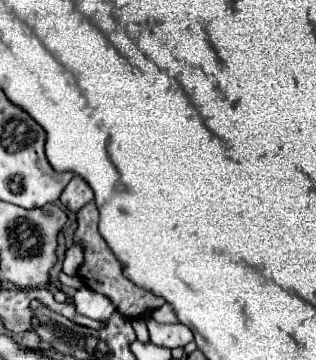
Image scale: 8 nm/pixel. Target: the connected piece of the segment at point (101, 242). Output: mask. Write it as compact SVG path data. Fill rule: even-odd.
M87 203L79 213L77 213L77 229L73 235L73 243L83 245L83 263L77 269L77 275L81 277L81 281L85 283L87 289L93 289L95 293L105 295L109 301L113 301L115 311L121 313L125 319L133 321L139 319L151 311L155 311L157 307L161 307L165 301L161 297L155 297L153 293L133 285L131 281L125 281L123 277L123 269L121 263L115 259L113 251L109 249L109 245L105 243L105 239L99 235L97 231L97 221L99 221L99 211L95 207L95 203Z

